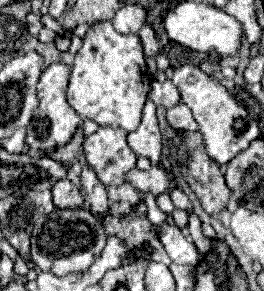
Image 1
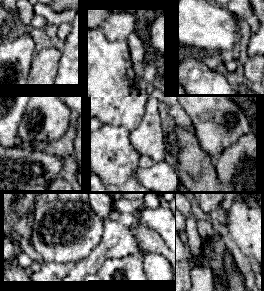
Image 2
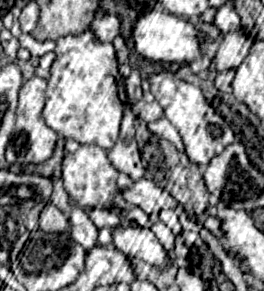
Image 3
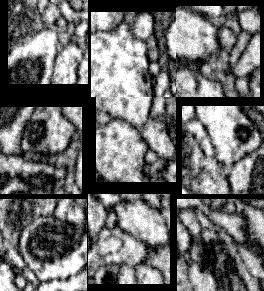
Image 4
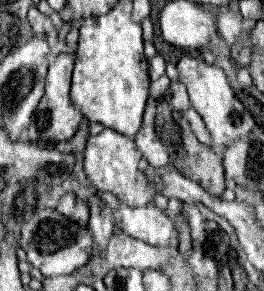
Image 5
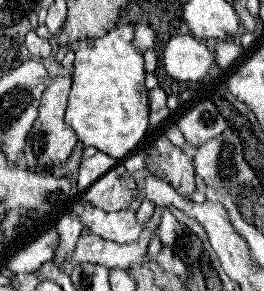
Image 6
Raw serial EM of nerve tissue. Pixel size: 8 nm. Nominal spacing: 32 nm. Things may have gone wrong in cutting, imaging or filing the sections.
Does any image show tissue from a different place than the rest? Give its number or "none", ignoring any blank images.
none

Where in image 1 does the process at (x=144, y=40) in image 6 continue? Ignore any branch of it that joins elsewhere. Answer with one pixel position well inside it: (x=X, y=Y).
(x=131, y=18)

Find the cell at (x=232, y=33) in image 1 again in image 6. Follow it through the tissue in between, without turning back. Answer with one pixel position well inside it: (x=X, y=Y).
(x=188, y=60)

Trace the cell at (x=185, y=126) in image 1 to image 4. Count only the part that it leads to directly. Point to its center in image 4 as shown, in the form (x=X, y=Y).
(x=194, y=128)

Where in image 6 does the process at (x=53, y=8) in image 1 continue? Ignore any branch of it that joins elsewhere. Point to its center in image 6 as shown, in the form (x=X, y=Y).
(x=56, y=15)

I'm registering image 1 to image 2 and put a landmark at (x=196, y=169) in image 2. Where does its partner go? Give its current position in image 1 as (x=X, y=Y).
(x=204, y=173)

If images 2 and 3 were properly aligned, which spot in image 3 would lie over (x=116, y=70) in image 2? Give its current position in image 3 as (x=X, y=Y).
(x=102, y=75)

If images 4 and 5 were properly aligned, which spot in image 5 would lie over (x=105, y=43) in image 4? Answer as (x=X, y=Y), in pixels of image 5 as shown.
(x=100, y=29)

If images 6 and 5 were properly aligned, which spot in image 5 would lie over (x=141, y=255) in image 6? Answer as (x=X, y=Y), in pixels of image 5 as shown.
(x=173, y=256)

